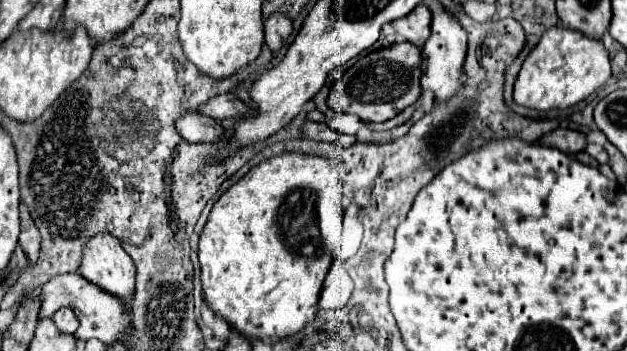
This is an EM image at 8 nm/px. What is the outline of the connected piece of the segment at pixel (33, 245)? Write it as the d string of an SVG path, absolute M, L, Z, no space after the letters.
M20 205L20 221L22 221L22 231L20 231L20 247L26 253L28 261L34 265L38 261L38 253L40 253L40 233L36 229L36 225L32 223L28 209L24 205Z

